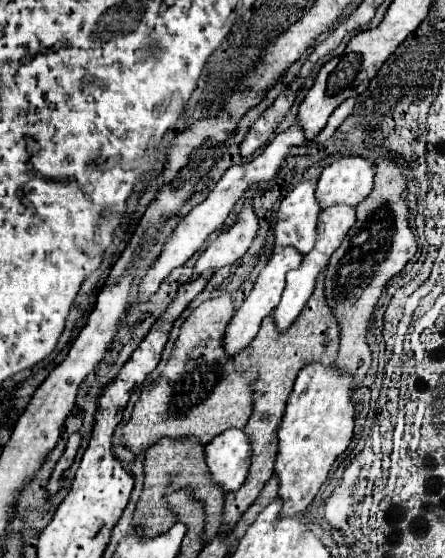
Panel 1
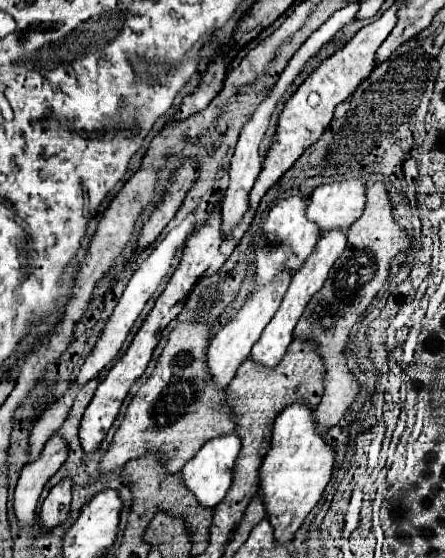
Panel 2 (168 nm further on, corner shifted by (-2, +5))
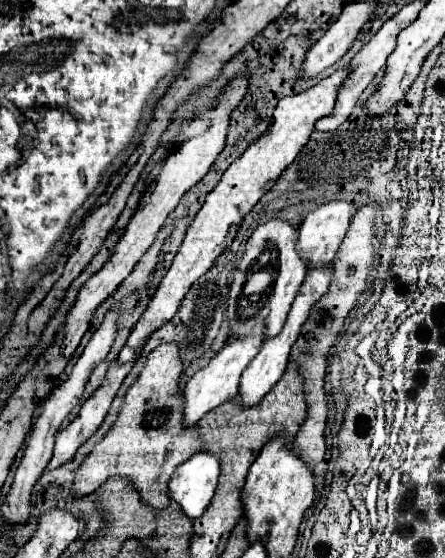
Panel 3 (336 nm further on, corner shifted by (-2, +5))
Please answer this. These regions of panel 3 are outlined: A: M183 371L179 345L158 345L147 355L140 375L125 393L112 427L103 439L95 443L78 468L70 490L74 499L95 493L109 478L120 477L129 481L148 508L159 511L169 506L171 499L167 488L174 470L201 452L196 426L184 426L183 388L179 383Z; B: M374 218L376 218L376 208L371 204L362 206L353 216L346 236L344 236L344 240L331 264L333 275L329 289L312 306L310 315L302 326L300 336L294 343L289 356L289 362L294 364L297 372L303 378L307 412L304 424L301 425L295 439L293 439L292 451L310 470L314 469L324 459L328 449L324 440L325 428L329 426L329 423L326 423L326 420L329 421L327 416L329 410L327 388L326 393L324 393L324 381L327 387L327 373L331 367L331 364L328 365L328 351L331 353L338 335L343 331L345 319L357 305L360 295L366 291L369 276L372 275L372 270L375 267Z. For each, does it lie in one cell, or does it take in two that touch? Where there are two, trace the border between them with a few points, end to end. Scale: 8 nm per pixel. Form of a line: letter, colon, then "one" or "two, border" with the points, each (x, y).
A: one
B: one

